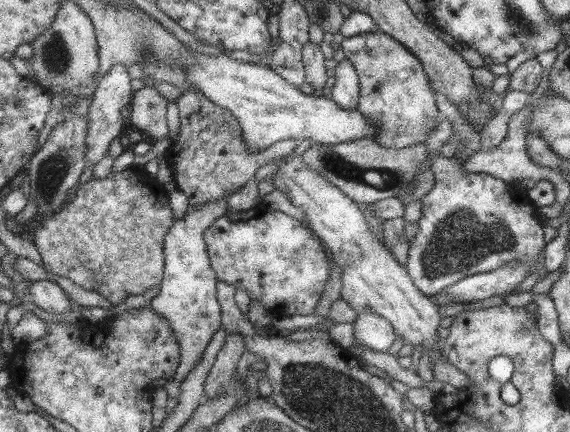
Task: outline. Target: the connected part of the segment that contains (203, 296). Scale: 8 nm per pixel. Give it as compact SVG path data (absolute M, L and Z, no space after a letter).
M229 196L203 203L200 206L189 206L183 219L174 220L173 225L169 227L169 235L164 238L164 277L159 283L158 295L149 301L147 306L169 323L180 347L180 365L177 366L169 381L164 385L167 397L170 399L178 399L181 381L189 374L190 369L200 361L203 351L210 345L212 334L221 326L221 311L215 296L217 281L205 250L202 232L210 227L215 219L222 217L227 212L225 201Z

